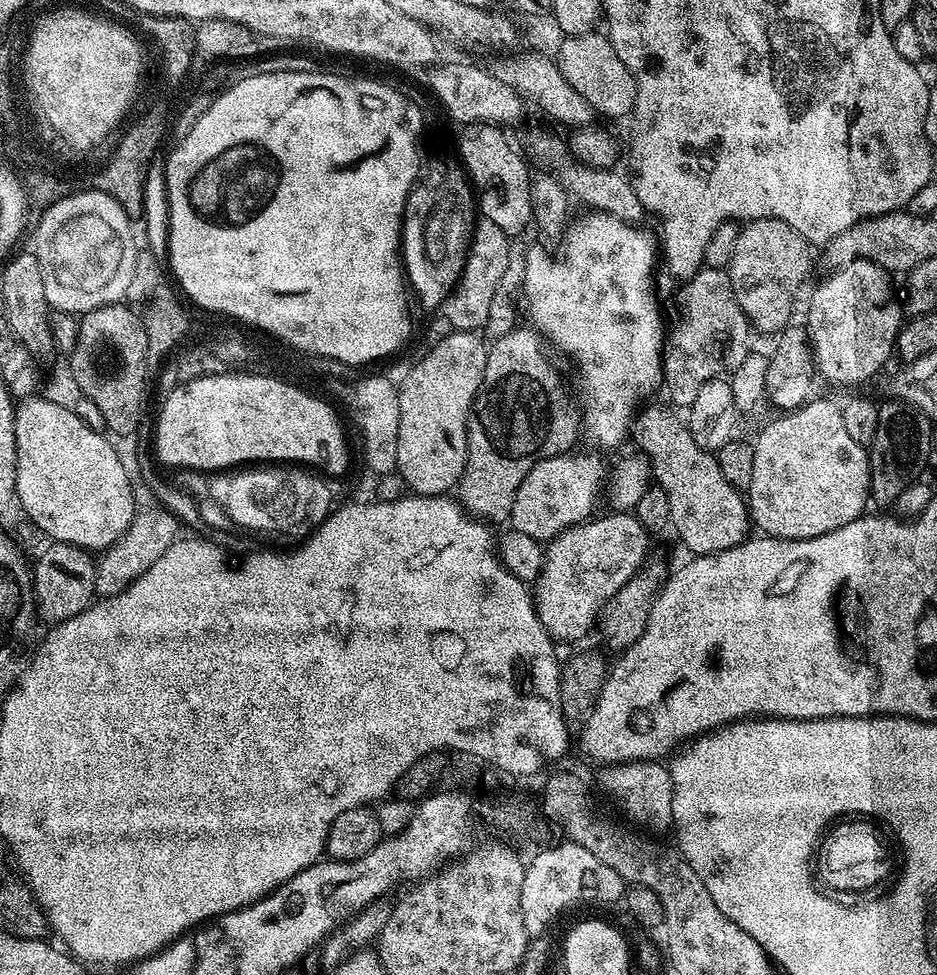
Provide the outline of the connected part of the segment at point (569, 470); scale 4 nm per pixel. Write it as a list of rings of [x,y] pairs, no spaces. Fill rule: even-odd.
[[[565,454],[540,460],[518,486],[510,524],[513,529],[541,542],[554,539],[560,532],[593,519],[596,499],[601,499],[606,484],[604,464],[596,456]]]

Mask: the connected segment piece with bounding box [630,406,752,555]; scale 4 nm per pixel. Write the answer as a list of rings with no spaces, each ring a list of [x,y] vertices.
[[[641,407],[637,411],[630,429],[631,439],[641,453],[646,457],[651,475],[655,483],[666,490],[670,503],[671,529],[676,530],[679,538],[693,555],[716,553],[718,550],[730,549],[749,537],[752,523],[747,501],[737,488],[730,486],[726,478],[722,478],[720,467],[715,464],[713,457],[704,449],[699,448],[694,438],[688,432],[688,425],[672,412],[659,412],[656,408]]]

